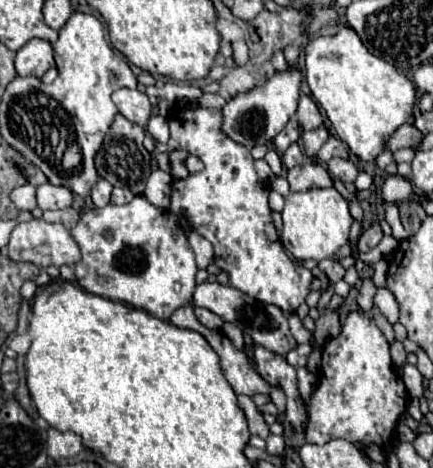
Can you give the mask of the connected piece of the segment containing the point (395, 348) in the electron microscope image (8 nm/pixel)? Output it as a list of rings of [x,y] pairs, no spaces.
[[[395,341],[390,346],[390,354],[392,361],[399,367],[402,368],[407,360],[407,353],[404,350],[403,343]]]

